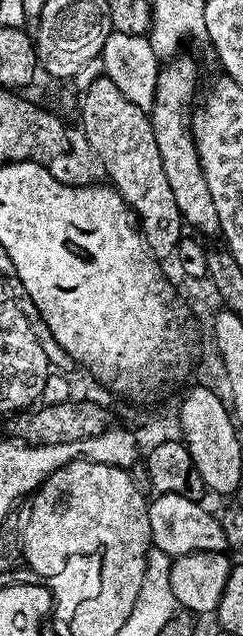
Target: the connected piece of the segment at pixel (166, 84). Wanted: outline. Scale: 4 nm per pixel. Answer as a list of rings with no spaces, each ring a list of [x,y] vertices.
[[[183,55],[177,56],[159,70],[153,107],[148,112],[153,137],[160,152],[160,163],[171,184],[172,195],[175,196],[176,207],[180,209],[183,222],[189,228],[192,226],[206,235],[217,236],[222,230],[222,221],[199,163],[193,125],[190,127],[192,117],[189,110],[196,95],[198,65],[192,56]]]

